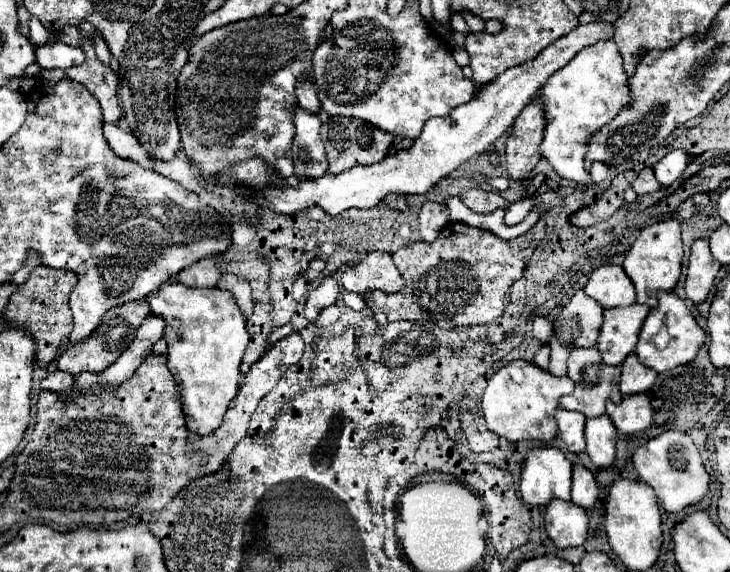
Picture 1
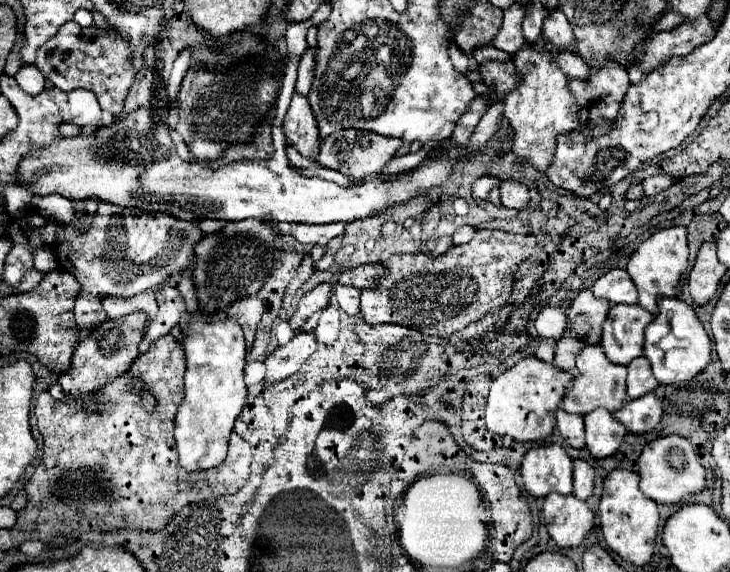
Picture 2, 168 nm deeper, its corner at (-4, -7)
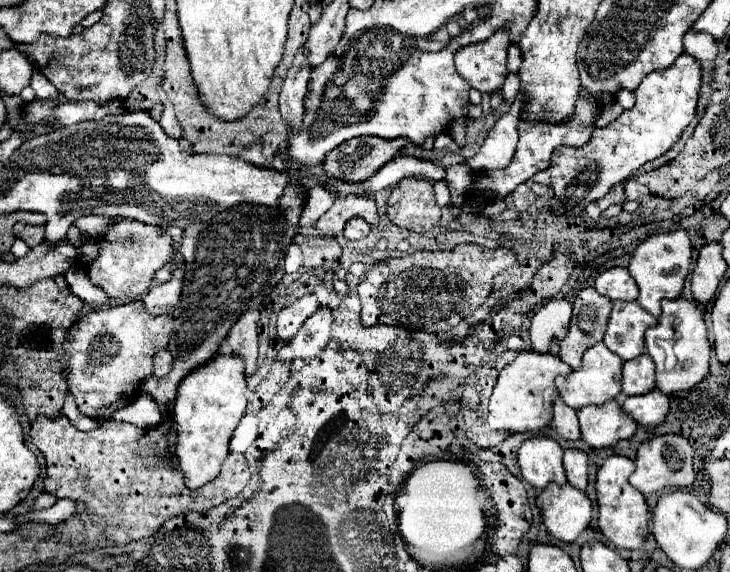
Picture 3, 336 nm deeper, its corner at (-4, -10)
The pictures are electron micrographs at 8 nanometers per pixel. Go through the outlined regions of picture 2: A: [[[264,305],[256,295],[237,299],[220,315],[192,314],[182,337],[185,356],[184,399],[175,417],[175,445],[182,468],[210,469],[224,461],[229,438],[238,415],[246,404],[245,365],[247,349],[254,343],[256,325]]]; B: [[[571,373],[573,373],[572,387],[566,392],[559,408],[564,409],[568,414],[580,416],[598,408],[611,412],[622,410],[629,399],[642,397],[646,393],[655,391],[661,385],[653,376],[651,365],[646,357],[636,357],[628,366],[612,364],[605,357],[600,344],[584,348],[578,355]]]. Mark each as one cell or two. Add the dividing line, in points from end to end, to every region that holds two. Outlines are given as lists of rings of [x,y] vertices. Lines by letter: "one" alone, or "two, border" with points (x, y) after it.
A: two, border (224, 316), (231, 316), (237, 322), (246, 344)
B: two, border (627, 366), (626, 394), (629, 398)

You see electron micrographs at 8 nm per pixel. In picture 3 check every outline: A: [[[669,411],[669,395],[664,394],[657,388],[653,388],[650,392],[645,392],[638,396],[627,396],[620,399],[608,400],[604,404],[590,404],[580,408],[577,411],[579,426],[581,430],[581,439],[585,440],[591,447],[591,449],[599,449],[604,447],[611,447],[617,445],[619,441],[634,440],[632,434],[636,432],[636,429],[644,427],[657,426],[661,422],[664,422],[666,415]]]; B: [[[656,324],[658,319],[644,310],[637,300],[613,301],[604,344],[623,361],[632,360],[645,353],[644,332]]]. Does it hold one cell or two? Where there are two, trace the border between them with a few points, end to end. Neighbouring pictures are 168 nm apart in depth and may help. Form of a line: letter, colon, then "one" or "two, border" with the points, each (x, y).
A: two, border (622, 400), (620, 403), (621, 408), (639, 426)
B: one

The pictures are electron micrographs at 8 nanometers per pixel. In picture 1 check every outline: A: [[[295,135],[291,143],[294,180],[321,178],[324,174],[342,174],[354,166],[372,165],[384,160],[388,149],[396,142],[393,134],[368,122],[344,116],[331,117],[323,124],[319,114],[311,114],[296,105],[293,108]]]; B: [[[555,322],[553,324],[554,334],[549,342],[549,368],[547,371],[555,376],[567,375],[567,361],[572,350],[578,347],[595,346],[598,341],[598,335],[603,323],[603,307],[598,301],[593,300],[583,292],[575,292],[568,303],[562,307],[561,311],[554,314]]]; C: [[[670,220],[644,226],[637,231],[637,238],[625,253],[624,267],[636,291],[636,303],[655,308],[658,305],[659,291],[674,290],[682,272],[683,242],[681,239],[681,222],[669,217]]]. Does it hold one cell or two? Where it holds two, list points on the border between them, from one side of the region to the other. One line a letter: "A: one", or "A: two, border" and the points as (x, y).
A: two, border (322, 123), (319, 134), (327, 159), (327, 172)
B: one
C: one

